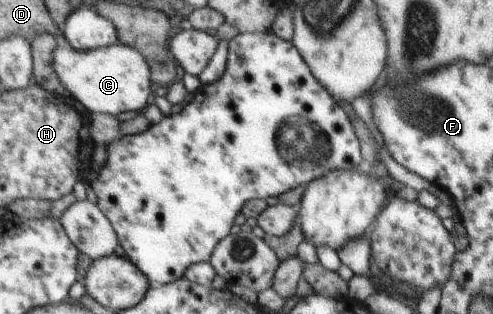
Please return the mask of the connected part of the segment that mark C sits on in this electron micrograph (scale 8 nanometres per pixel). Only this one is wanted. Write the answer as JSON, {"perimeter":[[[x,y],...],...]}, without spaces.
{"perimeter":[[[119,40],[114,44],[95,49],[78,50],[60,43],[52,56],[54,78],[66,92],[68,100],[79,102],[91,113],[122,114],[143,111],[150,104],[152,80],[144,56],[130,44]]]}

